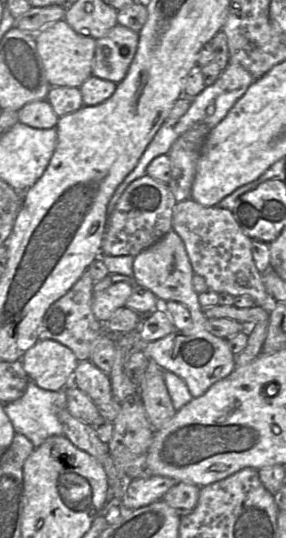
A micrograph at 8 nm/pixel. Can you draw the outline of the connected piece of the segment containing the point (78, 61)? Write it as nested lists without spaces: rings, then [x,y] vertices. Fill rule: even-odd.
[[[62,19],[46,26],[35,34],[37,51],[42,60],[46,77],[52,87],[65,86],[80,88],[92,75],[96,40],[75,32]]]

